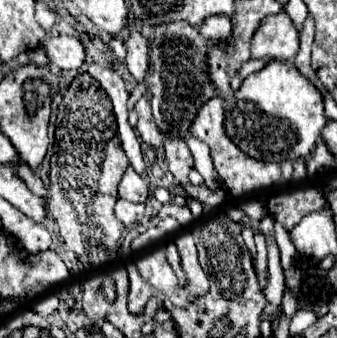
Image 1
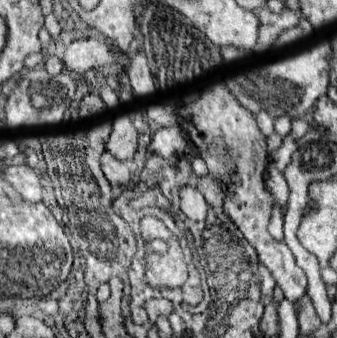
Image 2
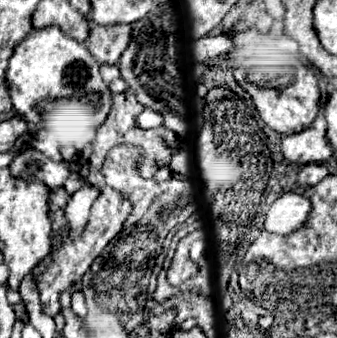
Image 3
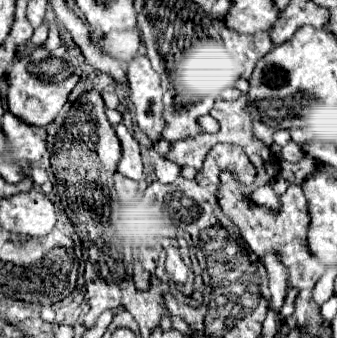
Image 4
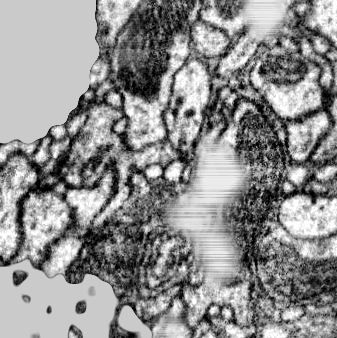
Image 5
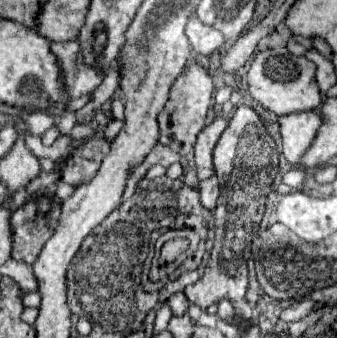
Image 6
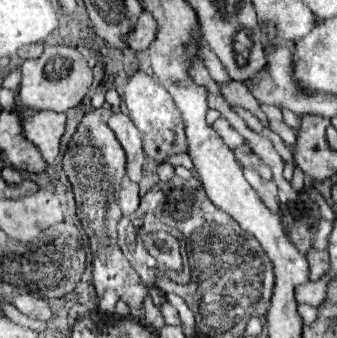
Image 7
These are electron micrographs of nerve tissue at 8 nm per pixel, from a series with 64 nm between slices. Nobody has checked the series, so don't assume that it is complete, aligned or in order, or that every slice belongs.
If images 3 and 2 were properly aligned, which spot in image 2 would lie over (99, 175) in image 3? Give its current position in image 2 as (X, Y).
(252, 163)

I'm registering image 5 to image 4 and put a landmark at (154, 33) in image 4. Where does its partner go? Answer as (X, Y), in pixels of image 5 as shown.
(182, 33)

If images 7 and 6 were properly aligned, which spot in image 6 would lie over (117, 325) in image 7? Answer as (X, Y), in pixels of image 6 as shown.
(219, 325)

